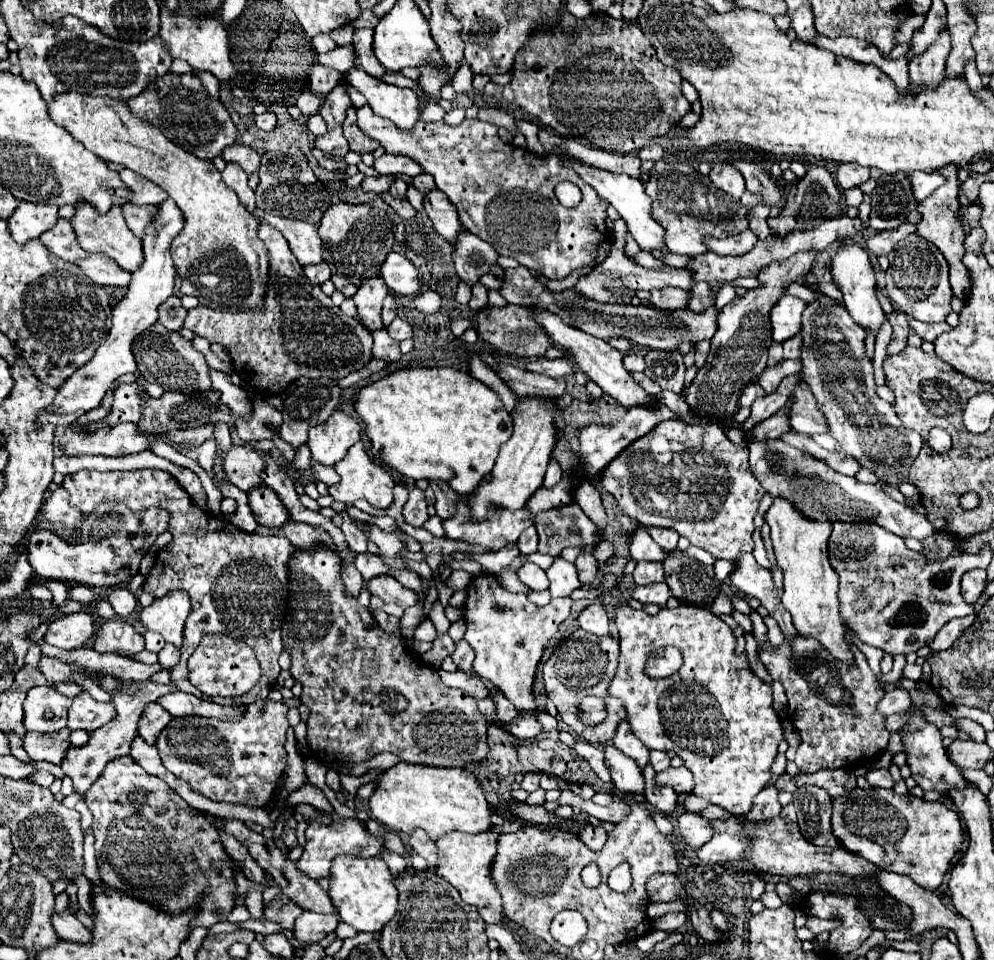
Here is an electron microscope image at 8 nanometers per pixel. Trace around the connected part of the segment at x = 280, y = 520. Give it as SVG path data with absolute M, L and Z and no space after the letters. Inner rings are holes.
M267 486L249 492L249 506L253 510L257 524L261 526L281 528L287 522L291 522L285 504L279 500L279 496L273 490L267 490Z

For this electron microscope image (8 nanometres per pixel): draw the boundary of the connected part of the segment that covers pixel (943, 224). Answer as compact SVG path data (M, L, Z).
M945 166L943 170L939 170L945 178L947 178L947 184L943 184L941 188L933 190L919 206L917 206L917 212L923 214L921 222L917 224L917 234L929 242L933 242L945 256L945 260L949 262L949 278L951 278L951 288L953 288L953 294L965 302L965 298L969 296L969 290L971 290L971 278L969 278L969 270L965 268L963 264L963 230L961 230L961 224L959 224L959 218L955 218L955 212L957 212L957 206L959 206L959 198L957 198L957 192L959 192L959 180L957 180L957 170L955 166Z

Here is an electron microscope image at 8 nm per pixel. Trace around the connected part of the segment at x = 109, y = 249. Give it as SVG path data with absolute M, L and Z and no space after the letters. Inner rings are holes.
M81 202L75 210L75 218L71 220L71 226L77 234L79 246L85 252L101 252L107 254L109 258L113 258L121 268L135 272L141 264L143 264L143 248L141 248L141 240L127 228L123 212L119 206L113 206L107 214L95 214L95 208L89 206L87 202Z

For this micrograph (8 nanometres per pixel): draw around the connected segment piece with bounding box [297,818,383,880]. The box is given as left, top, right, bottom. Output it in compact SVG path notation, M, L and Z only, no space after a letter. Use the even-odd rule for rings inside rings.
M343 818L341 822L333 822L327 826L321 822L311 822L305 830L305 838L307 838L307 844L305 844L303 856L297 862L297 868L315 880L325 878L329 874L329 868L331 868L331 862L335 856L353 854L359 858L369 858L369 856L377 856L383 848L383 840L377 838L375 834L371 834L365 828L365 822L361 822L357 818Z

